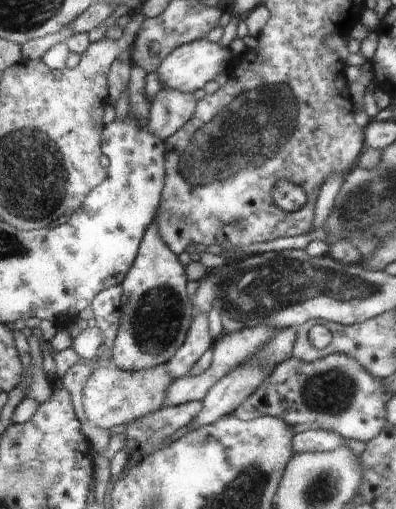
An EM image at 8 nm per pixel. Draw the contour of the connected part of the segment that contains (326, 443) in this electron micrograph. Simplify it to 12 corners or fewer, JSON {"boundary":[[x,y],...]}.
{"boundary":[[337,431],[295,434],[295,454],[333,452],[346,444]]}

